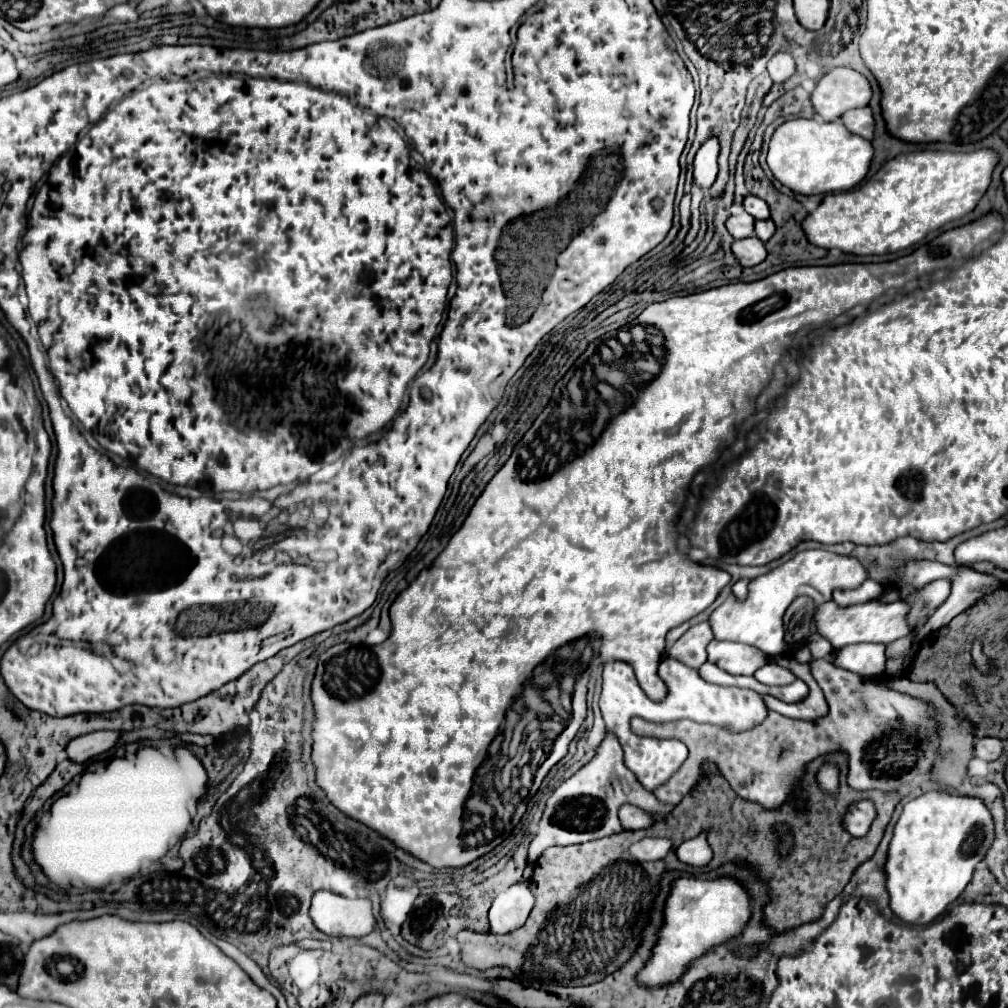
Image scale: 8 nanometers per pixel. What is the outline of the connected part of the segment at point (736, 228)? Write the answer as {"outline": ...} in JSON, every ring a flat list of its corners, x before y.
{"outline":[[743,212,739,216,731,216,725,222,725,226,735,240,743,240,743,238,749,238,755,234,755,218,751,218,747,212]]}

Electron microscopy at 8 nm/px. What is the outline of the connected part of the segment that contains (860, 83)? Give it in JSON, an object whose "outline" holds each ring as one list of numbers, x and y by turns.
{"outline":[[839,66,829,70,811,94,811,102,815,112,825,120,833,122,841,118,847,110,869,106,873,96,873,88,869,80,847,66]]}

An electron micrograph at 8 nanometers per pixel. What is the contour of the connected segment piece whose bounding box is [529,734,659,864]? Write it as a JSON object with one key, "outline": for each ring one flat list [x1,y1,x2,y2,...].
{"outline":[[607,734,599,746,597,756,587,766,583,766,577,774,573,774,569,780,565,780,547,800,547,808,539,822,539,830,529,846,529,864,533,864,551,846,583,844,589,840,619,834,623,830,623,826,617,818,617,810,625,802,635,804,649,812,659,810,659,802,655,800,655,796,651,796,639,784,635,774,625,766,619,740,611,734]]}

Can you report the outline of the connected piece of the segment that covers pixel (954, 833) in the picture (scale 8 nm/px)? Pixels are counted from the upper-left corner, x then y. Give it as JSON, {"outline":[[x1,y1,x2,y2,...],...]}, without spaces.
{"outline":[[925,792,907,802,895,826,887,856,891,910,905,922,927,924,955,902,973,878,975,866,995,840,995,822,981,798]]}

